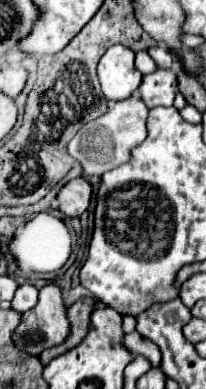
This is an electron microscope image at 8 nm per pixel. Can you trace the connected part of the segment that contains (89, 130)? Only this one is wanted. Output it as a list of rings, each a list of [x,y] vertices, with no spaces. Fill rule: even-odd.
[[[132,95],[126,101],[118,101],[108,107],[108,111],[98,119],[86,123],[68,143],[68,155],[82,165],[84,177],[102,177],[104,171],[130,161],[130,151],[146,139],[146,115],[148,107],[138,95]]]

